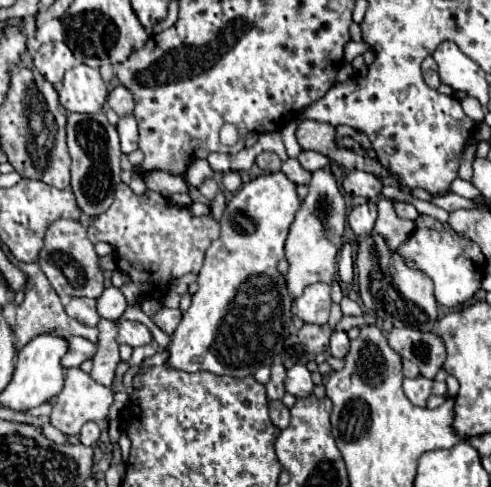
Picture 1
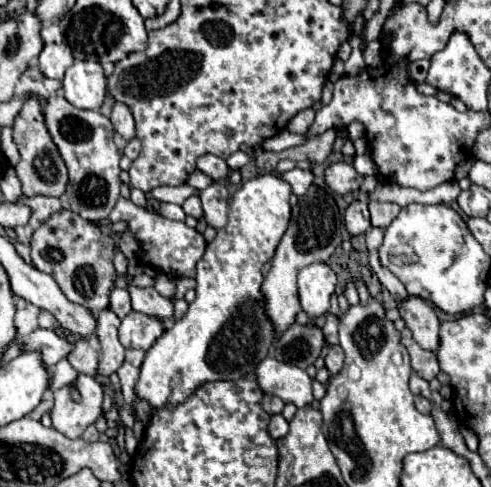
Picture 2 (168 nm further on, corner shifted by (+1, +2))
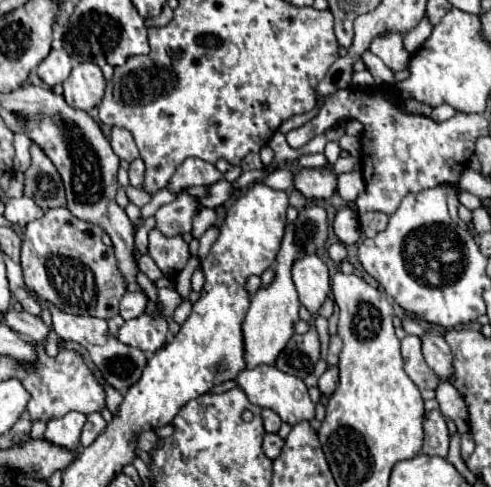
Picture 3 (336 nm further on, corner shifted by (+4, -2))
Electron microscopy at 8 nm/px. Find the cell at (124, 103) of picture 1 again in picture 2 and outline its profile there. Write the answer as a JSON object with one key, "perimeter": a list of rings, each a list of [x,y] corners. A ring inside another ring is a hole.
{"perimeter":[[[115,102],[113,112],[111,112],[111,122],[113,122],[115,130],[117,130],[125,140],[131,140],[131,138],[135,136],[133,114],[131,114],[129,106],[125,106],[123,102]]]}

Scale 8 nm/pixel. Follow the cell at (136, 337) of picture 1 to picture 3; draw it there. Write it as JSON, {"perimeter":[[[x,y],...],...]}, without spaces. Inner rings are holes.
{"perimeter":[[[150,314],[138,316],[134,320],[124,322],[124,326],[118,332],[118,340],[122,344],[128,344],[152,354],[166,344],[168,322],[166,318],[152,318]]]}

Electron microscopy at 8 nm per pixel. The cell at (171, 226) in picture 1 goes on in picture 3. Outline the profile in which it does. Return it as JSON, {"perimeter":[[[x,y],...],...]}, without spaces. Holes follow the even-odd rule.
{"perimeter":[[[152,230],[150,232],[150,246],[148,246],[150,258],[156,262],[156,266],[164,272],[164,276],[176,278],[180,270],[186,266],[190,254],[188,254],[188,244],[180,238],[166,238],[160,236],[160,232]]]}

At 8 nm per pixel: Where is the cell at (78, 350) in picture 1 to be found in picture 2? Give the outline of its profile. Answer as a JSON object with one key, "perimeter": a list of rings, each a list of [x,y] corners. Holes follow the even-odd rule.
{"perimeter":[[[37,328],[35,332],[23,336],[23,338],[17,338],[17,342],[23,344],[23,350],[39,350],[43,352],[43,362],[47,364],[49,370],[55,368],[55,364],[63,358],[67,358],[71,352],[73,352],[73,344],[67,342],[65,338],[57,336],[55,330],[43,330],[43,328]]]}

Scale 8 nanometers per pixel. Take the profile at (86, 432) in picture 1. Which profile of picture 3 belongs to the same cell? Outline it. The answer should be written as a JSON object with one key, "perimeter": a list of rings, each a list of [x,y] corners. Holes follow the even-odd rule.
{"perimeter":[[[98,412],[90,414],[88,420],[86,420],[86,424],[84,424],[84,430],[82,430],[82,446],[84,448],[90,446],[104,428],[106,428],[106,420]]]}

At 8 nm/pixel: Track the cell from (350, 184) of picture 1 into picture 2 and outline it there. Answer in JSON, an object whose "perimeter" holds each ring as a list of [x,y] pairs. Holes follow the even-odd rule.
{"perimeter":[[[335,162],[325,170],[325,182],[333,192],[343,196],[359,190],[363,184],[363,176],[353,168],[353,164]]]}

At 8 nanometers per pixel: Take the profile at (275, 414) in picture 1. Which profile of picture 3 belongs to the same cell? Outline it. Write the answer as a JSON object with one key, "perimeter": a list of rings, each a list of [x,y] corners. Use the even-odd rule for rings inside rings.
{"perimeter":[[[266,434],[266,438],[264,438],[264,454],[270,460],[274,460],[274,458],[280,456],[282,446],[284,446],[284,440],[278,434]]]}

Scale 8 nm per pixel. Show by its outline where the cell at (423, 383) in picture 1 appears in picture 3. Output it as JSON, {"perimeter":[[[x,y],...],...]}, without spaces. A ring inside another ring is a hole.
{"perimeter":[[[440,410],[426,412],[422,452],[428,456],[446,458],[448,456],[448,440],[450,440],[450,434],[448,434],[446,418],[440,414]]]}

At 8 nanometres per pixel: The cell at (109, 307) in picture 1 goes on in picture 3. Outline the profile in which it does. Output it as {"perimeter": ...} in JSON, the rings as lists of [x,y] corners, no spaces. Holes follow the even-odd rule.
{"perimeter":[[[136,290],[136,292],[128,292],[122,302],[120,302],[120,316],[124,320],[132,320],[132,318],[138,318],[146,312],[146,304],[148,304],[148,298],[144,296],[142,290]]]}

